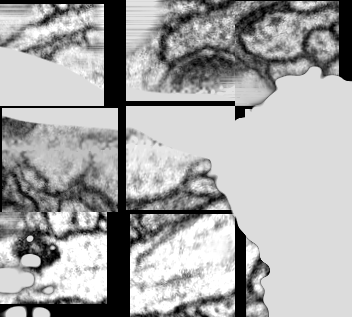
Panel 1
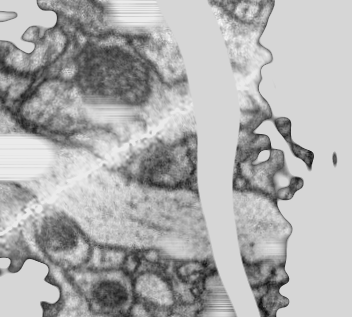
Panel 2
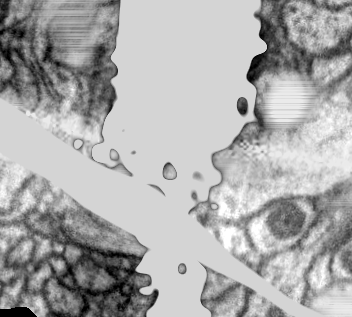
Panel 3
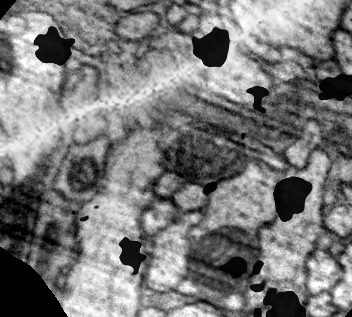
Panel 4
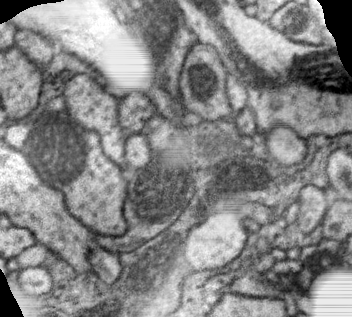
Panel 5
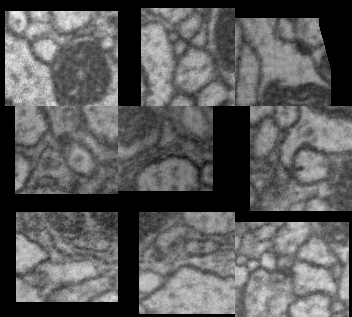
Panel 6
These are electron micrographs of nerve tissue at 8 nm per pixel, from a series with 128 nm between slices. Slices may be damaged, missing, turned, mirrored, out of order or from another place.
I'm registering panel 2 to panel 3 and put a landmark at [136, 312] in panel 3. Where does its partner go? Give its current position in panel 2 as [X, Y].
[182, 315]

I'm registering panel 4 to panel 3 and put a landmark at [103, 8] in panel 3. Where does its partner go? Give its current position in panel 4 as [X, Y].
[334, 165]

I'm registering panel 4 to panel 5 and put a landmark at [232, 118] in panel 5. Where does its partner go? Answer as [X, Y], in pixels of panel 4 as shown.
[112, 124]

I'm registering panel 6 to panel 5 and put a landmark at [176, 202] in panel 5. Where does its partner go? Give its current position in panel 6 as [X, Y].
[149, 146]

